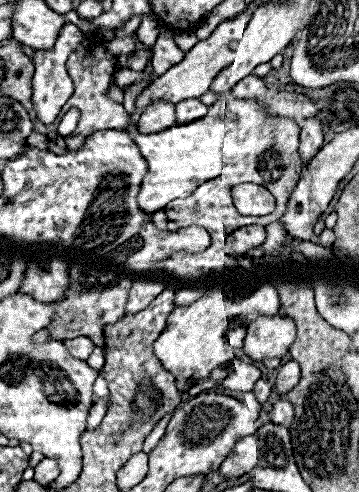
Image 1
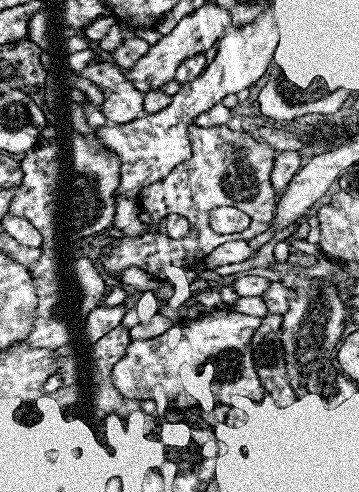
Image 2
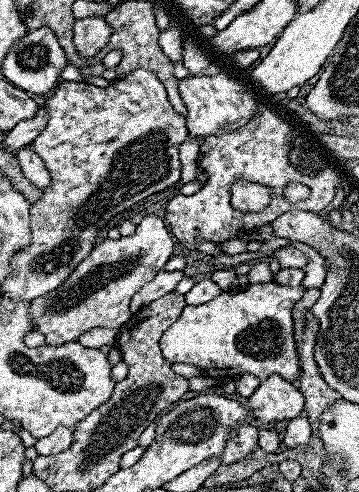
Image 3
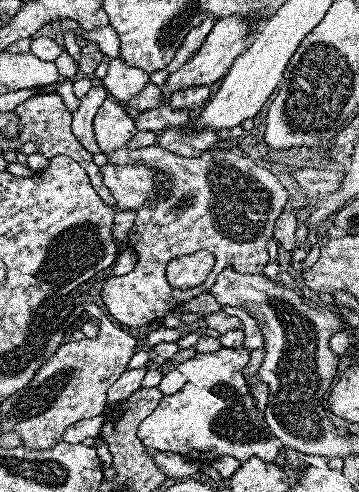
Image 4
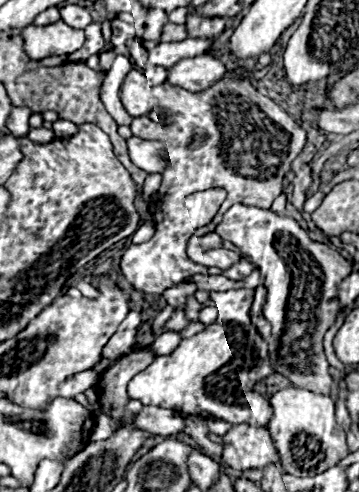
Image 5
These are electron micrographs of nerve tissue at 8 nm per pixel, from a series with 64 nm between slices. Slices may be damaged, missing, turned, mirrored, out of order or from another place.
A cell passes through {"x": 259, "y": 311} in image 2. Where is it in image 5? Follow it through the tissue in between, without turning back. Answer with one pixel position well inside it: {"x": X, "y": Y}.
{"x": 238, "y": 272}

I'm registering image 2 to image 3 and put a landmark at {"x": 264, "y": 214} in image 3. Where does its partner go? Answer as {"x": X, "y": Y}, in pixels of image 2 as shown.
{"x": 205, "y": 245}

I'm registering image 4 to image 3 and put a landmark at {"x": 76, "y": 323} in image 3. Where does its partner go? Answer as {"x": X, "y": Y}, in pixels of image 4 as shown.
{"x": 56, "y": 419}

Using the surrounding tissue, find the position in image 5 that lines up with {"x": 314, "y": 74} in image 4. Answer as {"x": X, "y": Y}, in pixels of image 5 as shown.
{"x": 333, "y": 16}

